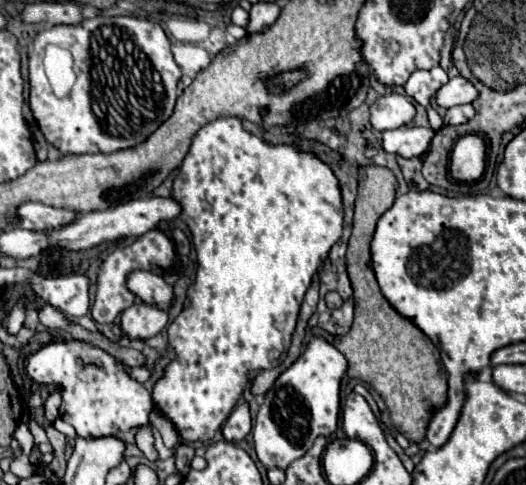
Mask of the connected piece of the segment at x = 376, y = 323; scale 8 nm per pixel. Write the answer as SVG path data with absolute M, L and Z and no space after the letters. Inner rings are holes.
M368 165L360 173L358 197L354 203L354 223L352 235L346 251L348 277L354 289L356 315L354 325L344 337L332 337L330 343L346 357L348 375L352 379L364 381L374 387L384 399L396 429L414 443L420 443L426 435L426 427L438 407L446 403L446 379L442 379L440 359L434 357L436 345L400 313L396 313L390 303L380 293L374 271L370 267L370 241L376 223L384 211L388 211L396 197L396 177L390 169ZM434 393L434 405L432 401Z

